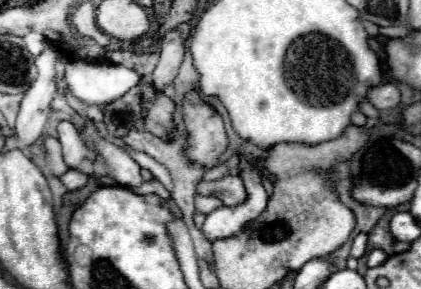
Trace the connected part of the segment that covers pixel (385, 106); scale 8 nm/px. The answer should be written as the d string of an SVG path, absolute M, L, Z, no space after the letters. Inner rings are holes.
M384 83L384 85L378 85L374 87L370 93L368 93L368 101L378 109L378 111L388 111L388 109L394 109L400 105L400 91L394 83Z

